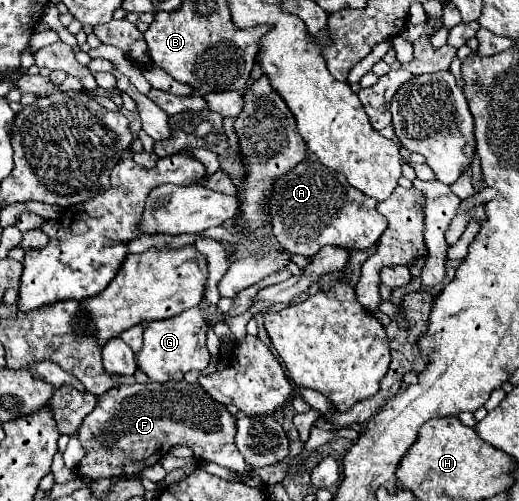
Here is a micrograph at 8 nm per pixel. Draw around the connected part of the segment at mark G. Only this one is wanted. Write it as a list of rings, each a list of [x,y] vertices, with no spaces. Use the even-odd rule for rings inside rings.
[[[213,305],[205,311],[195,307],[195,309],[187,309],[179,315],[175,315],[171,319],[143,323],[143,327],[145,327],[143,349],[135,355],[139,371],[143,371],[151,381],[159,381],[159,383],[181,381],[187,371],[203,371],[211,361],[211,355],[205,347],[205,331],[207,331],[205,317],[209,317],[211,323],[227,319],[227,315],[215,313],[215,305]]]

